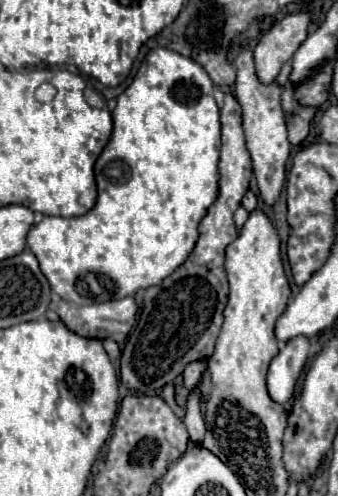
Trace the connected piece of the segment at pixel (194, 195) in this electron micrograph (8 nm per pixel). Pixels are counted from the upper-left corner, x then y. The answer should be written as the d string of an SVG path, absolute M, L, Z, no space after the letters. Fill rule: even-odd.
M151 49L147 57L143 59L133 83L117 97L117 107L111 113L113 117L113 135L103 149L103 155L99 155L95 163L95 181L97 181L97 203L91 211L87 211L81 217L43 217L37 225L31 227L27 233L27 245L33 251L33 255L39 261L39 267L43 275L47 277L51 291L55 291L59 297L63 297L69 303L85 305L85 303L103 303L109 299L123 299L133 295L137 289L147 289L151 285L161 283L167 275L171 275L193 251L197 243L197 225L203 219L209 205L217 199L217 155L221 147L221 123L219 123L219 107L213 97L213 83L207 75L207 71L195 63L193 59L187 59L171 49Z

